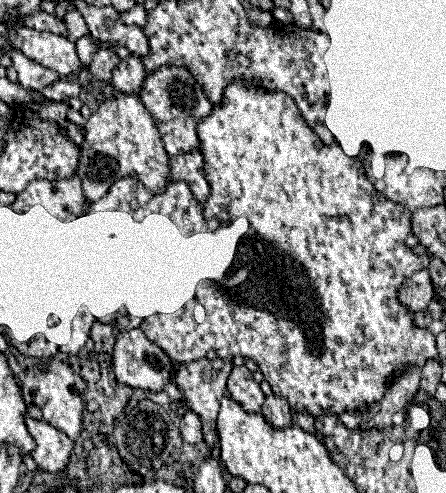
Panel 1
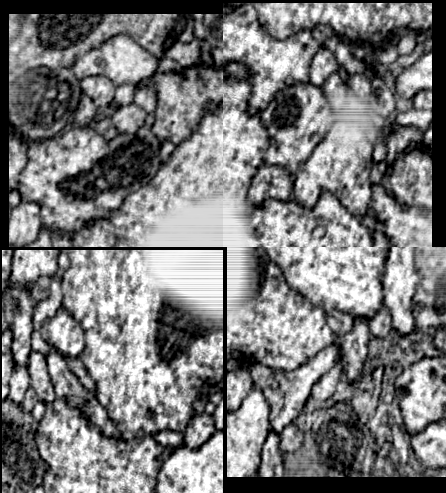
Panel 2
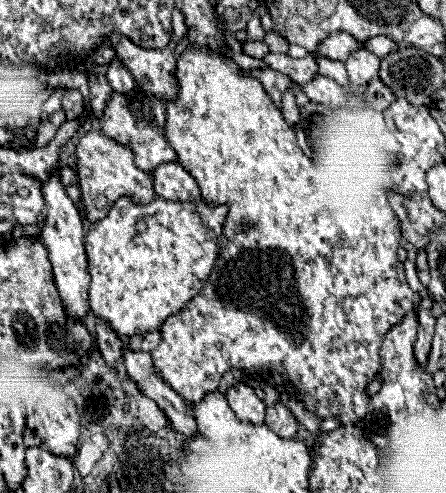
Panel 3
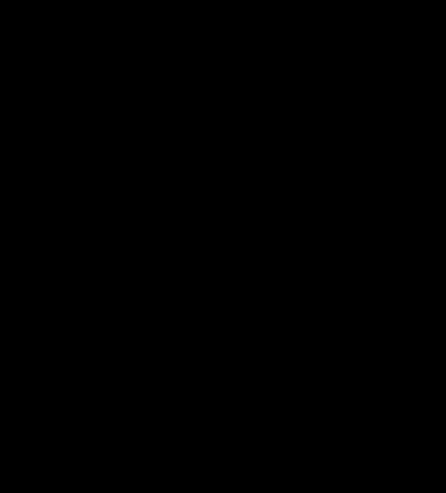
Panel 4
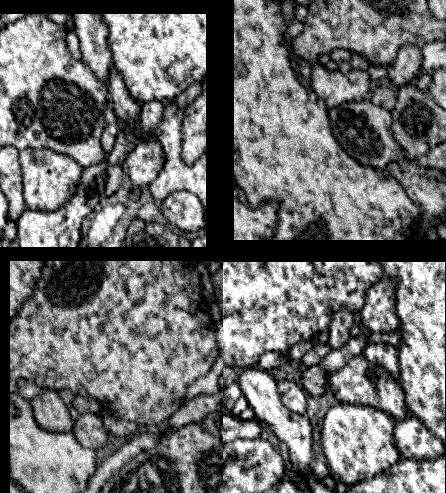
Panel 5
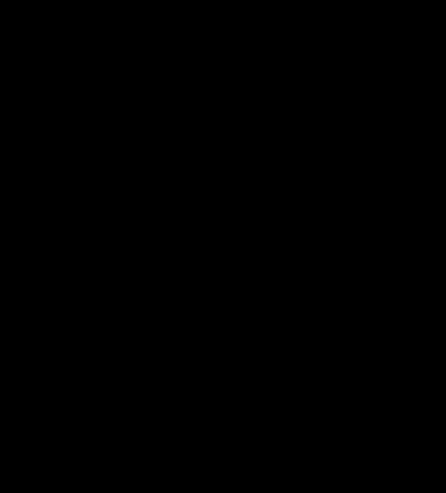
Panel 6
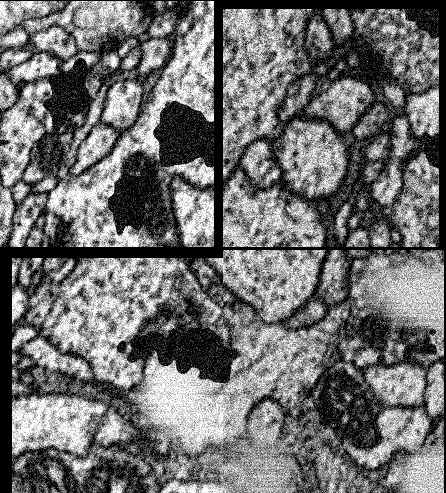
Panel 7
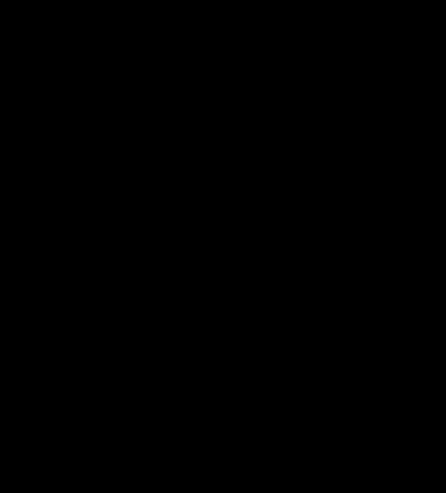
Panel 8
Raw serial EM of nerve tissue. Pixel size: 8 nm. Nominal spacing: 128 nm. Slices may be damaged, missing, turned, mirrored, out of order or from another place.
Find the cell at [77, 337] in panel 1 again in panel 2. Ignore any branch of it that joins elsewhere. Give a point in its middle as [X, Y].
[399, 280]

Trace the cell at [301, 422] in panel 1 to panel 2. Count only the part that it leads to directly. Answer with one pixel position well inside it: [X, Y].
[172, 440]

